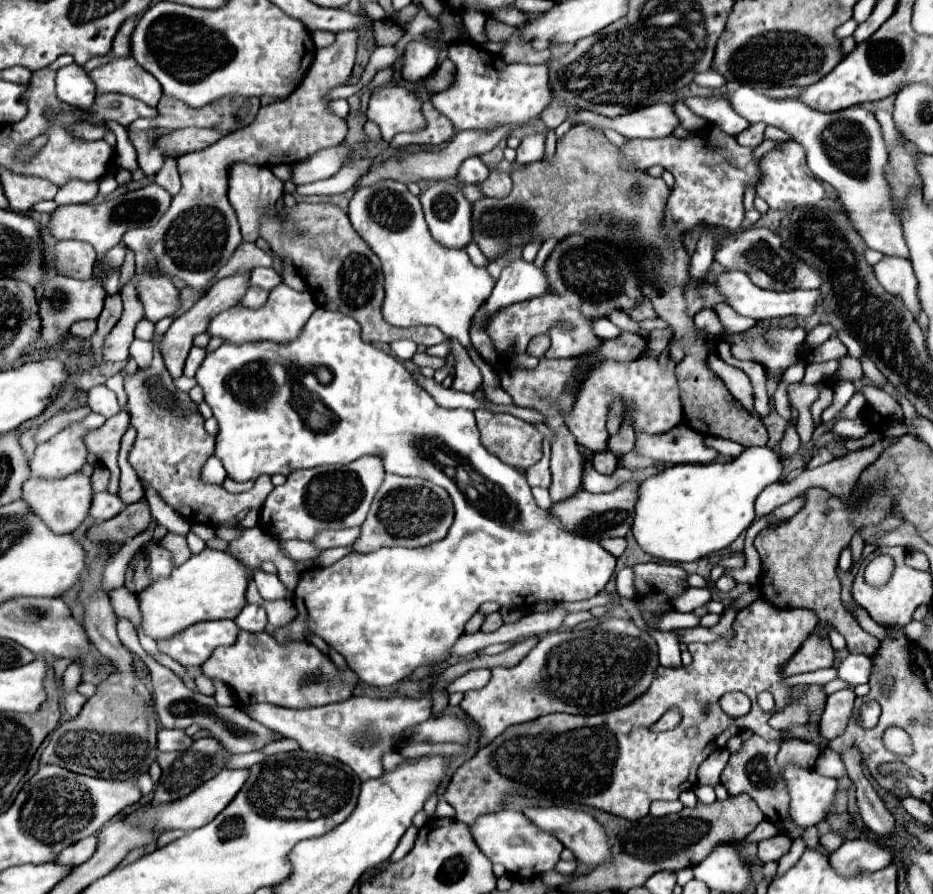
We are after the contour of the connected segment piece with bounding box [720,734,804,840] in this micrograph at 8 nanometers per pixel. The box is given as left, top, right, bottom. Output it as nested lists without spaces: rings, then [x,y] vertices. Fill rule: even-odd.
[[[756,734],[752,738],[748,738],[742,744],[742,750],[738,754],[732,754],[722,776],[720,782],[722,786],[728,790],[730,796],[738,796],[738,794],[748,794],[752,800],[756,800],[756,804],[760,806],[760,810],[764,812],[766,820],[774,824],[774,828],[780,834],[788,834],[790,840],[796,840],[804,834],[804,828],[796,826],[794,820],[790,818],[790,794],[786,790],[786,782],[782,778],[782,770],[776,764],[776,754],[778,754],[778,742],[770,742],[770,740],[762,740]]]

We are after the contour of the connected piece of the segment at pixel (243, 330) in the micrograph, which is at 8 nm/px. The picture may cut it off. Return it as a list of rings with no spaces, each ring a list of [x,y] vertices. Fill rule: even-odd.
[[[280,284],[270,292],[266,304],[256,310],[242,308],[238,304],[238,306],[232,306],[232,308],[220,312],[218,316],[214,316],[208,322],[206,334],[224,338],[224,342],[230,342],[230,344],[246,344],[246,342],[286,344],[286,342],[294,342],[294,338],[298,338],[298,334],[302,332],[304,324],[308,322],[308,318],[316,306],[318,304],[314,302],[310,292],[296,292],[296,290],[288,288],[286,284]]]

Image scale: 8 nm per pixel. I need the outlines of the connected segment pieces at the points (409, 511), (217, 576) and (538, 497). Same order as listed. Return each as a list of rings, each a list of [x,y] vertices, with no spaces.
[[[386,474],[382,486],[378,488],[368,518],[360,526],[360,536],[354,542],[354,552],[374,552],[382,546],[404,546],[418,548],[442,540],[454,520],[452,500],[446,490],[434,486],[422,478],[404,478],[396,474]]]
[[[206,548],[200,554],[192,554],[182,566],[176,566],[170,576],[154,580],[146,590],[136,594],[142,614],[142,632],[154,640],[166,640],[198,622],[236,618],[246,604],[244,592],[248,576],[250,570],[226,552]]]
[[[532,488],[532,496],[534,496],[534,500],[536,500],[536,504],[538,504],[540,508],[548,510],[548,508],[552,506],[552,500],[550,500],[548,490],[544,490],[544,488]]]

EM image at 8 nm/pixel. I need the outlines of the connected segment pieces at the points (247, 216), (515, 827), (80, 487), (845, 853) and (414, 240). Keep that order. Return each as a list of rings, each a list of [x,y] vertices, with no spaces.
[[[234,162],[234,166],[230,166],[228,174],[230,174],[228,200],[238,214],[238,222],[240,222],[240,228],[242,228],[242,238],[248,240],[248,242],[256,242],[260,216],[264,214],[264,208],[276,204],[284,196],[284,190],[282,190],[284,184],[282,184],[280,178],[276,178],[270,172],[270,168],[254,166],[254,164],[246,164],[246,162]]]
[[[516,810],[484,814],[470,826],[470,832],[478,848],[494,864],[504,864],[510,874],[516,874],[516,878],[542,876],[544,872],[556,866],[556,862],[560,860],[560,852],[564,850],[558,838],[554,838],[552,834],[546,834],[544,830],[538,830],[538,826],[534,826],[528,818],[524,818],[522,812],[516,812]]]
[[[78,472],[56,480],[28,478],[22,486],[22,502],[26,502],[26,506],[30,506],[30,512],[42,518],[42,522],[46,522],[46,526],[50,526],[54,534],[70,534],[72,530],[76,530],[88,514],[90,500],[92,500],[90,476],[82,476]]]
[[[846,840],[836,852],[828,856],[830,866],[838,874],[860,874],[860,870],[874,872],[890,864],[892,850],[884,850],[870,840]]]
[[[382,180],[372,186],[358,188],[350,200],[348,216],[354,230],[382,262],[386,290],[382,314],[386,322],[402,328],[418,324],[436,326],[446,336],[456,338],[480,369],[486,397],[498,405],[512,405],[512,398],[500,386],[492,367],[470,344],[468,336],[474,310],[486,302],[496,282],[488,270],[474,266],[466,250],[446,250],[446,246],[438,246],[438,242],[434,242],[426,226],[418,196],[412,196],[402,182]]]

